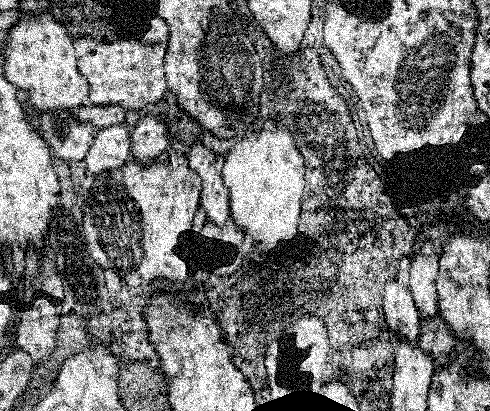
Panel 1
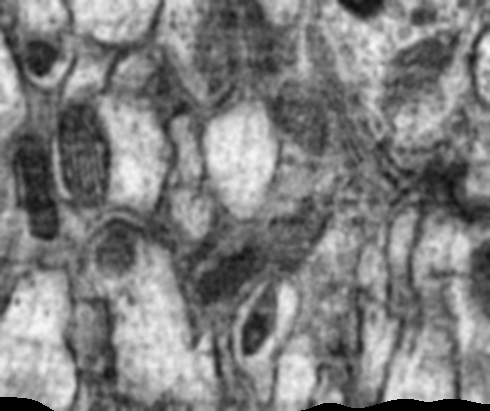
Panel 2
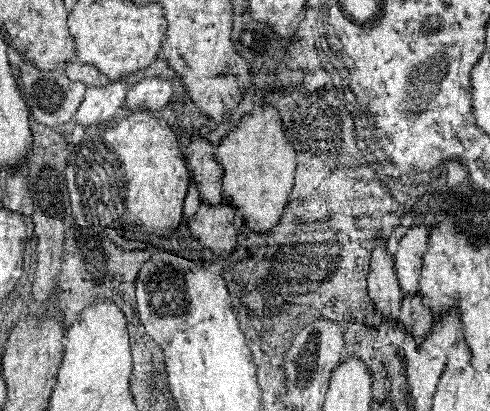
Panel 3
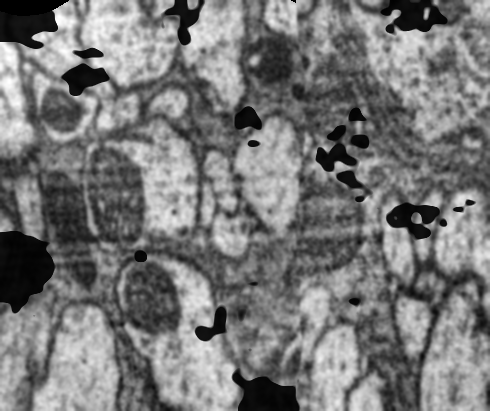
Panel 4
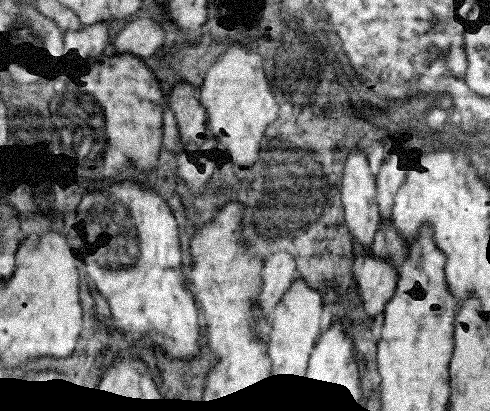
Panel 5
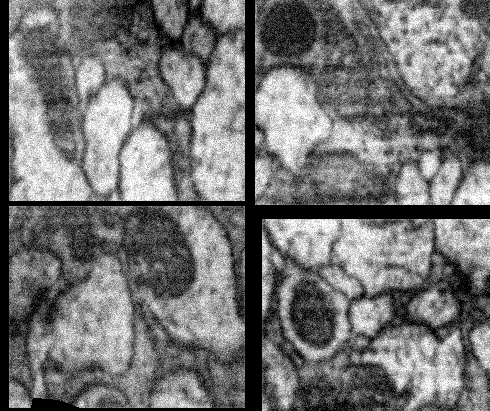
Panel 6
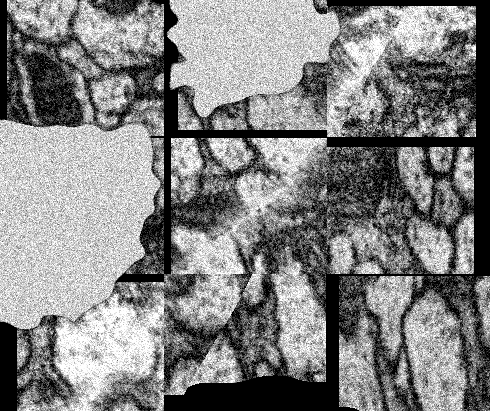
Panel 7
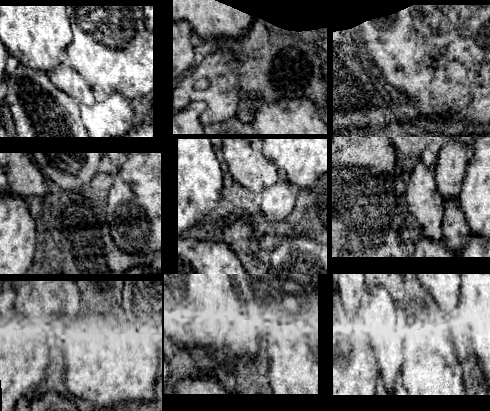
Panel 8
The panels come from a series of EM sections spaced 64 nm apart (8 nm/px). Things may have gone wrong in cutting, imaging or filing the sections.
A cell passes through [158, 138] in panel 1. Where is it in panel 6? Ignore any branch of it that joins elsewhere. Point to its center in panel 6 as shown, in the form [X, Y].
[438, 306]

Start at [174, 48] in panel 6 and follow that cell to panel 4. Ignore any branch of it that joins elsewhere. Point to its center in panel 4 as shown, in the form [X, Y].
[413, 316]

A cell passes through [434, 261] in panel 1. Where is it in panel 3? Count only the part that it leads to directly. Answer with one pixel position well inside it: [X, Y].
[409, 261]

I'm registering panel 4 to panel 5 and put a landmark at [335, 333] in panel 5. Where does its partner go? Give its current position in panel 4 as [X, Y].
[375, 357]

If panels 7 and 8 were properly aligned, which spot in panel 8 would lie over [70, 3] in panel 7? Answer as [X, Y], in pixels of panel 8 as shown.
[68, 38]

